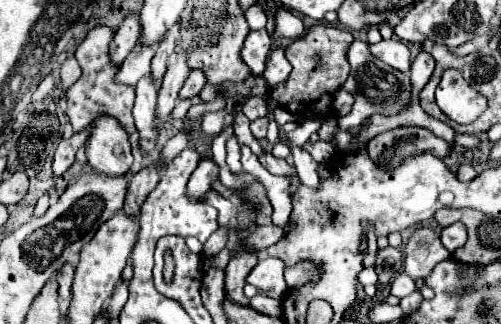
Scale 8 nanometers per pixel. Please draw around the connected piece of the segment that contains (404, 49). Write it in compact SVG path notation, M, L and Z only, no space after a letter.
M382 40L378 44L370 46L370 54L376 56L378 60L386 62L388 66L400 70L400 72L408 72L410 70L410 50L404 42L400 40Z

